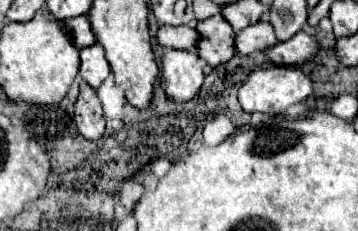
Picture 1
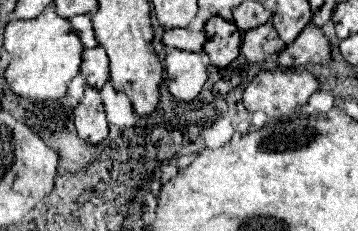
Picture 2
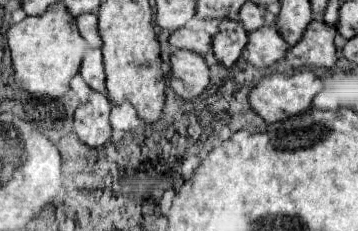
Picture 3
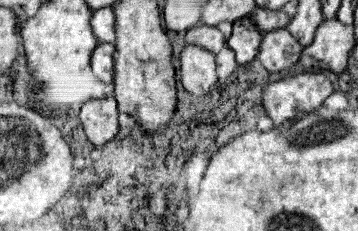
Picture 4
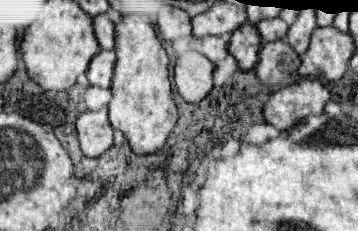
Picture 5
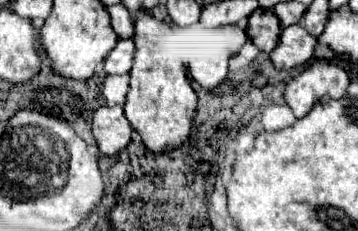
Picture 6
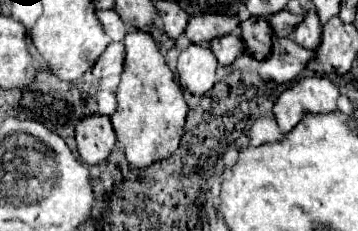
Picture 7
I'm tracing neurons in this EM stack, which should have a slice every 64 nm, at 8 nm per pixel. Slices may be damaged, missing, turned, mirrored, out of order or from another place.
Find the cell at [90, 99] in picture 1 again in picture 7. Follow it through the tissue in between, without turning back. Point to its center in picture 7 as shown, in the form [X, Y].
[96, 140]

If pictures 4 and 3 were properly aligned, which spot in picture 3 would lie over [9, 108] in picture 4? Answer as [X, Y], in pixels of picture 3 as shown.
[3, 116]

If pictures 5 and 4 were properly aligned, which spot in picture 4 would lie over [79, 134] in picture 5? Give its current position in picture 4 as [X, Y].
[85, 126]

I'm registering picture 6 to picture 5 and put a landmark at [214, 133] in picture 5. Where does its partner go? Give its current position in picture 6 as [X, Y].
[230, 119]

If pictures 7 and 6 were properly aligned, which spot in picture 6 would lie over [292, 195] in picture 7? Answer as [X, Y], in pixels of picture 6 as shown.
[309, 184]

